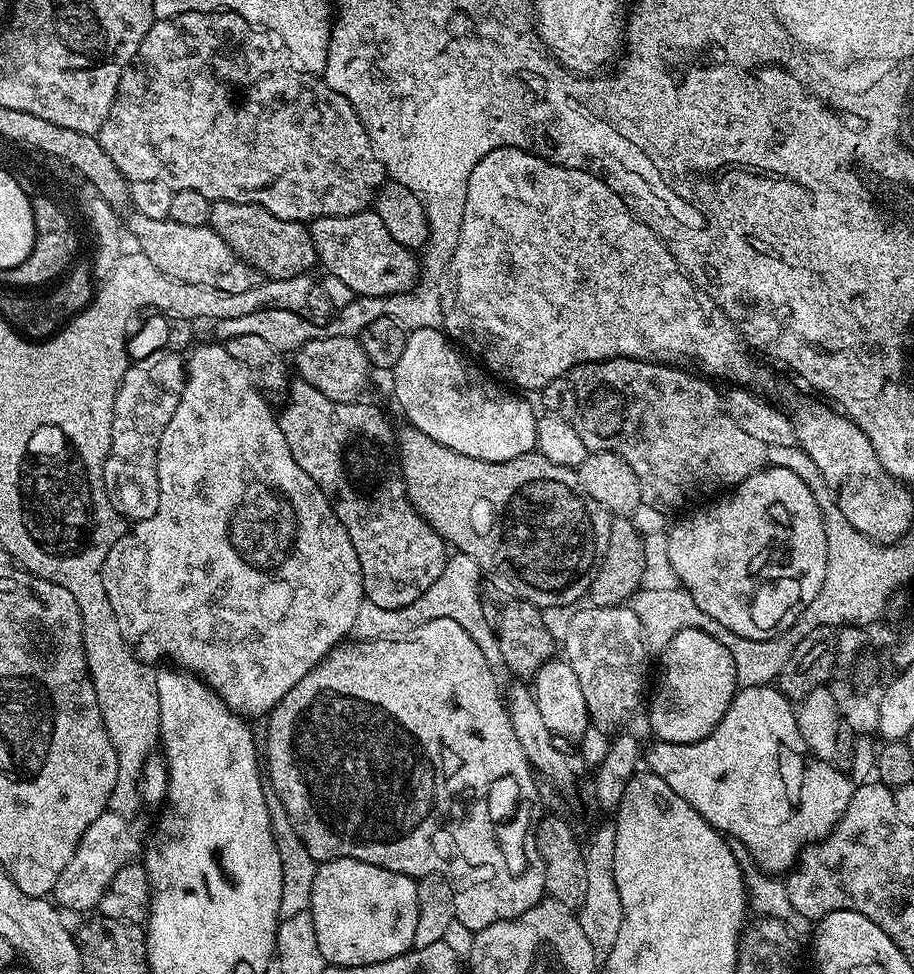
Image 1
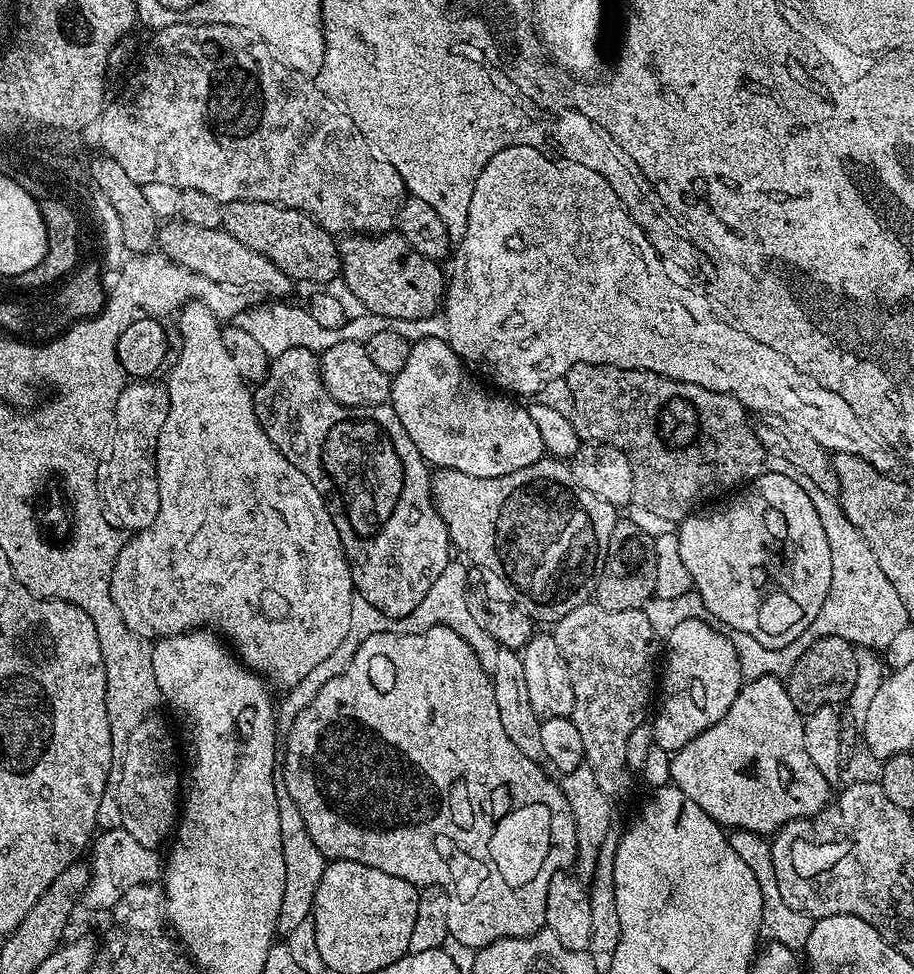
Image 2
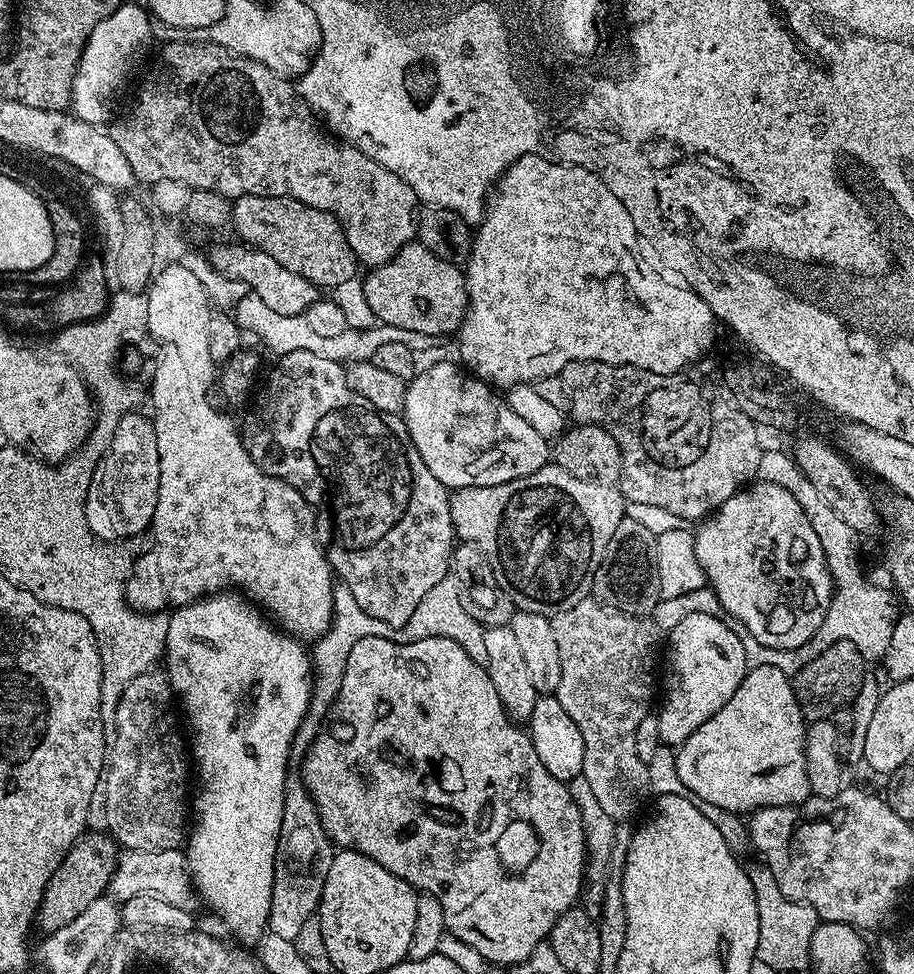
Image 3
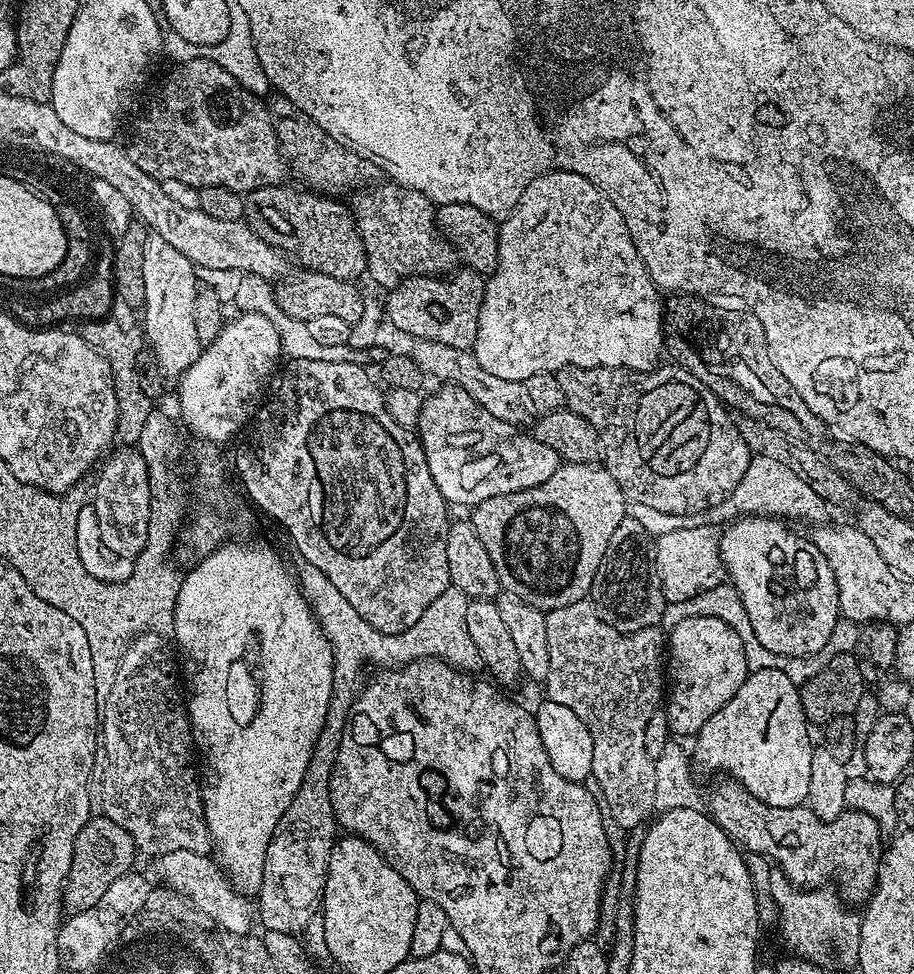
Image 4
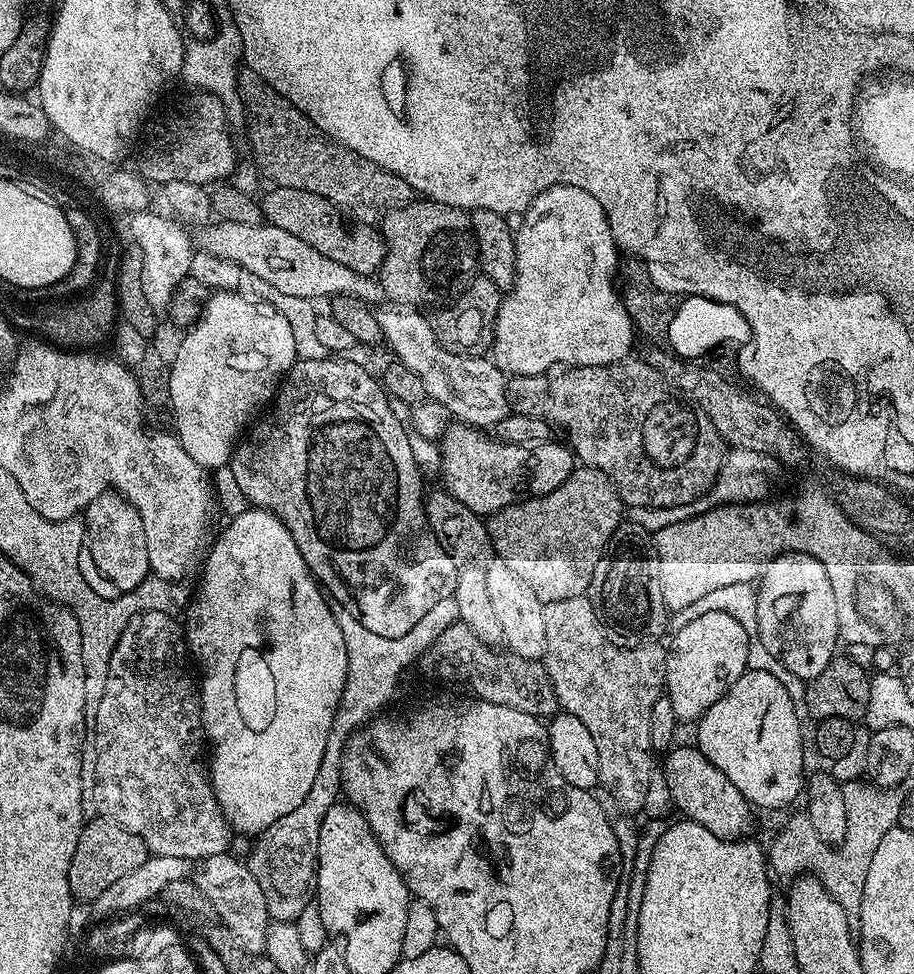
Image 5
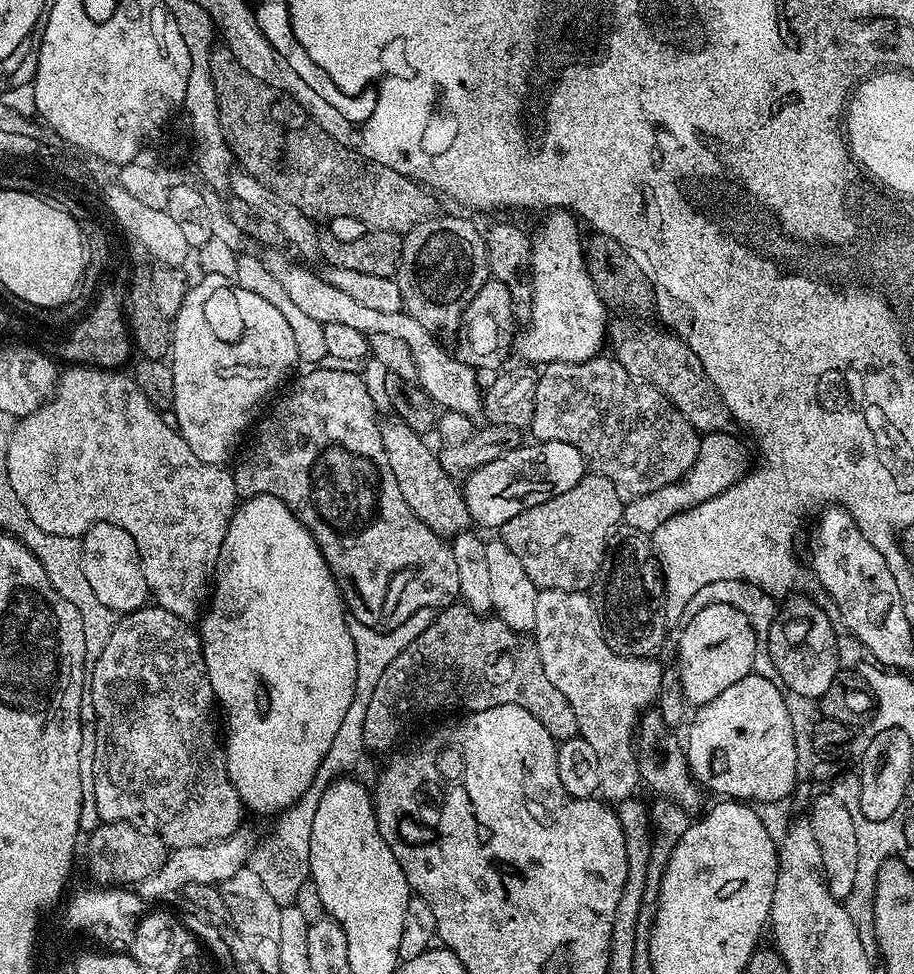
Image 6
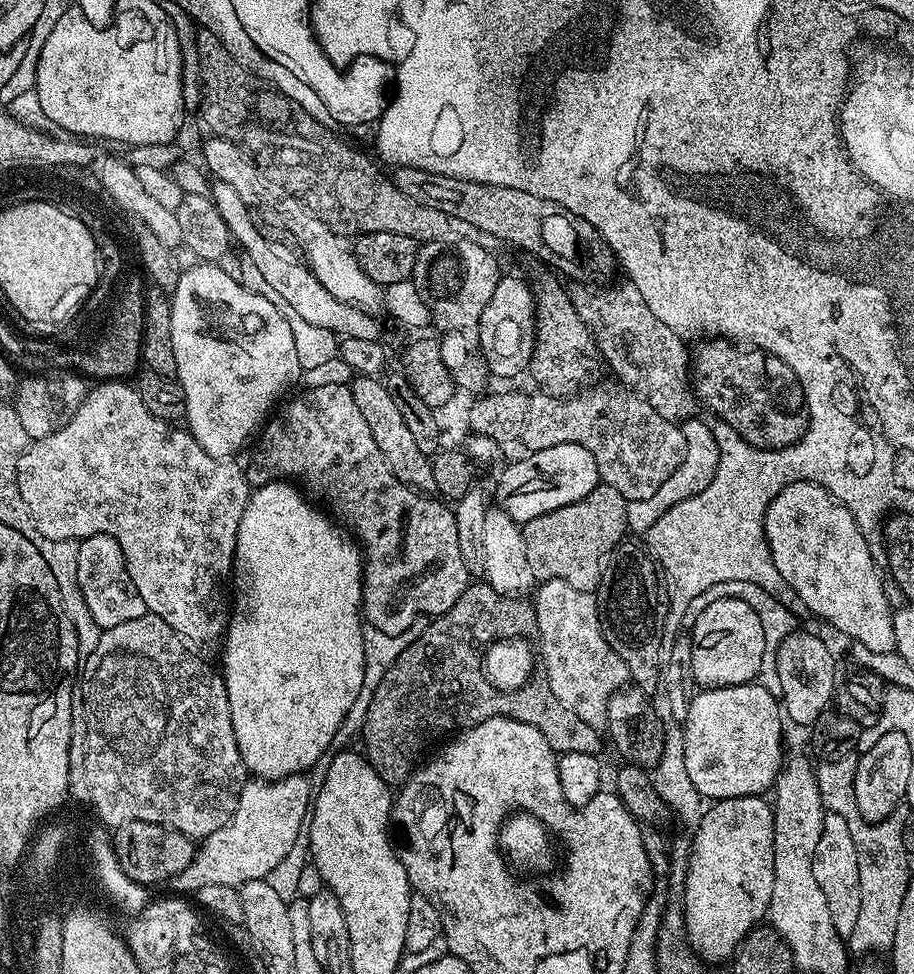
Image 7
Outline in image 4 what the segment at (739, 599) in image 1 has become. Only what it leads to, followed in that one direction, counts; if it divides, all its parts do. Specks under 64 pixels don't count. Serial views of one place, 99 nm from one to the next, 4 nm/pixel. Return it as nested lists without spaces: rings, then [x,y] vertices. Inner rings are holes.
[[[741,516],[729,523],[727,527],[719,533],[720,537],[720,560],[724,563],[724,570],[727,579],[736,587],[738,594],[742,600],[742,606],[746,606],[746,614],[752,623],[754,634],[758,638],[758,642],[762,642],[762,646],[766,646],[766,650],[770,650],[779,656],[808,656],[816,651],[822,650],[830,640],[835,624],[841,619],[841,587],[836,584],[835,576],[827,565],[826,558],[812,543],[807,535],[799,536],[796,532],[791,532],[787,528],[789,525],[783,519],[773,518],[771,516]]]

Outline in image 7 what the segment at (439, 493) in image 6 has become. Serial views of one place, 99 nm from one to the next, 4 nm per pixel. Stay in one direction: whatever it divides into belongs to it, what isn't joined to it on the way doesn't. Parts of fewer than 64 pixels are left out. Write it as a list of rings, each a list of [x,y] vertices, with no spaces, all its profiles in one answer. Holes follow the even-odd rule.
[[[357,375],[355,379],[356,381],[351,381],[350,384],[354,403],[358,406],[362,418],[366,418],[366,426],[370,426],[370,434],[374,434],[374,442],[378,442],[378,450],[382,450],[382,458],[386,458],[386,466],[390,466],[394,478],[425,494],[431,493],[434,489],[434,470],[429,453],[418,450],[414,437],[410,435],[410,429],[402,419],[402,413],[398,411],[386,391],[383,379],[362,375]]]

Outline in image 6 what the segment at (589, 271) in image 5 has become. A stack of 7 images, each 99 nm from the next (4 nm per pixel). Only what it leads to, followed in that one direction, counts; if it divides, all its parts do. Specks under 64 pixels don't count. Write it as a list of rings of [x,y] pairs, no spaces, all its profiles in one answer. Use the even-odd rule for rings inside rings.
[[[552,210],[547,213],[548,216],[540,224],[540,229],[537,230],[536,236],[531,237],[532,241],[532,319],[527,321],[526,328],[528,332],[521,331],[514,340],[514,352],[518,357],[521,356],[521,361],[527,362],[532,366],[543,366],[545,364],[553,364],[554,362],[586,362],[593,360],[594,357],[601,355],[602,349],[605,347],[606,337],[608,335],[608,326],[610,323],[609,309],[606,303],[601,298],[598,290],[595,289],[594,282],[591,280],[591,275],[588,273],[588,266],[585,260],[586,240],[583,236],[580,237],[580,228],[582,224],[579,219],[571,211],[568,210]]]

